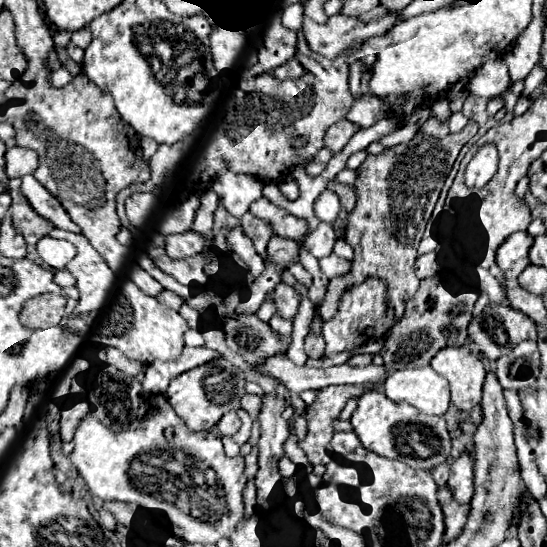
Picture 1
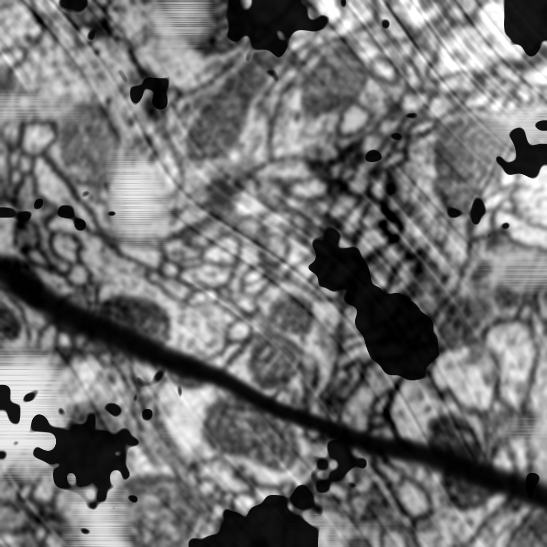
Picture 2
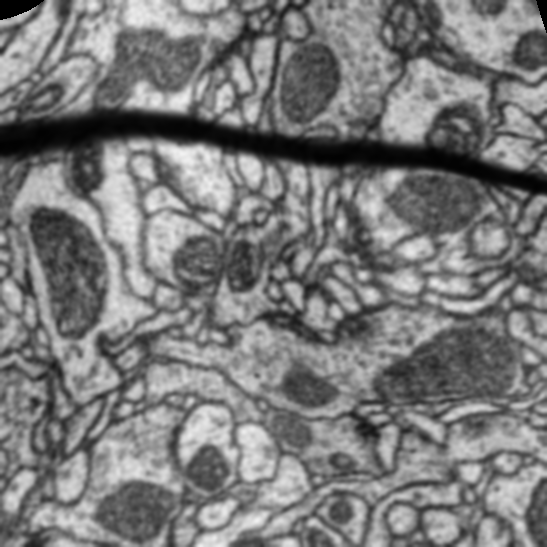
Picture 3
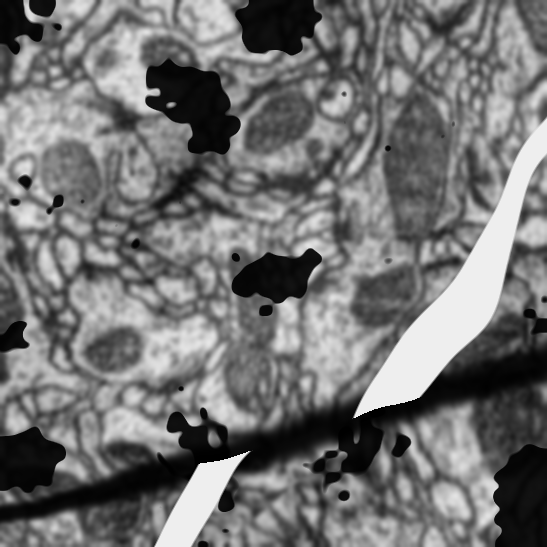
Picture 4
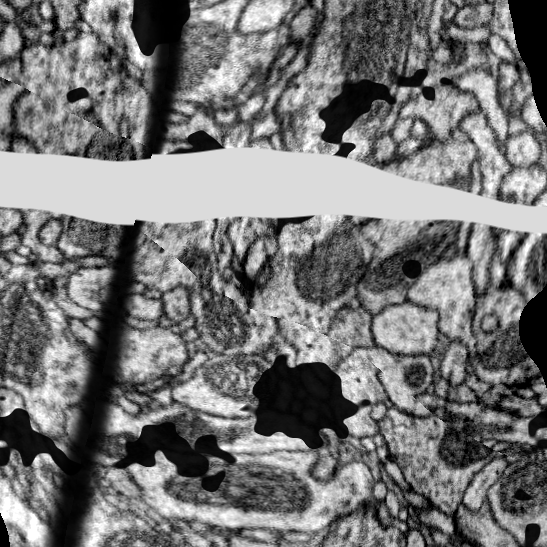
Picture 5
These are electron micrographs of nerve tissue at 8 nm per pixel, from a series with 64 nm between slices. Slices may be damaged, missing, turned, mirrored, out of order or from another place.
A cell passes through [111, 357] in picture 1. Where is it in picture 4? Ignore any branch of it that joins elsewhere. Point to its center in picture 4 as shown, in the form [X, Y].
[153, 404]

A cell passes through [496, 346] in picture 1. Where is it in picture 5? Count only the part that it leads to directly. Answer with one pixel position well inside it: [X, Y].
[522, 189]

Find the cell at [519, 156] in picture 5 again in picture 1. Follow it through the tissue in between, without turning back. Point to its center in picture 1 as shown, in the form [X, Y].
[536, 279]

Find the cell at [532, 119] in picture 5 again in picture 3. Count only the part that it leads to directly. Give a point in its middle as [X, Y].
[440, 528]

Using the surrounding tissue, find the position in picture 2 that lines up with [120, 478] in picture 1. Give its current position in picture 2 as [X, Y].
[202, 432]

